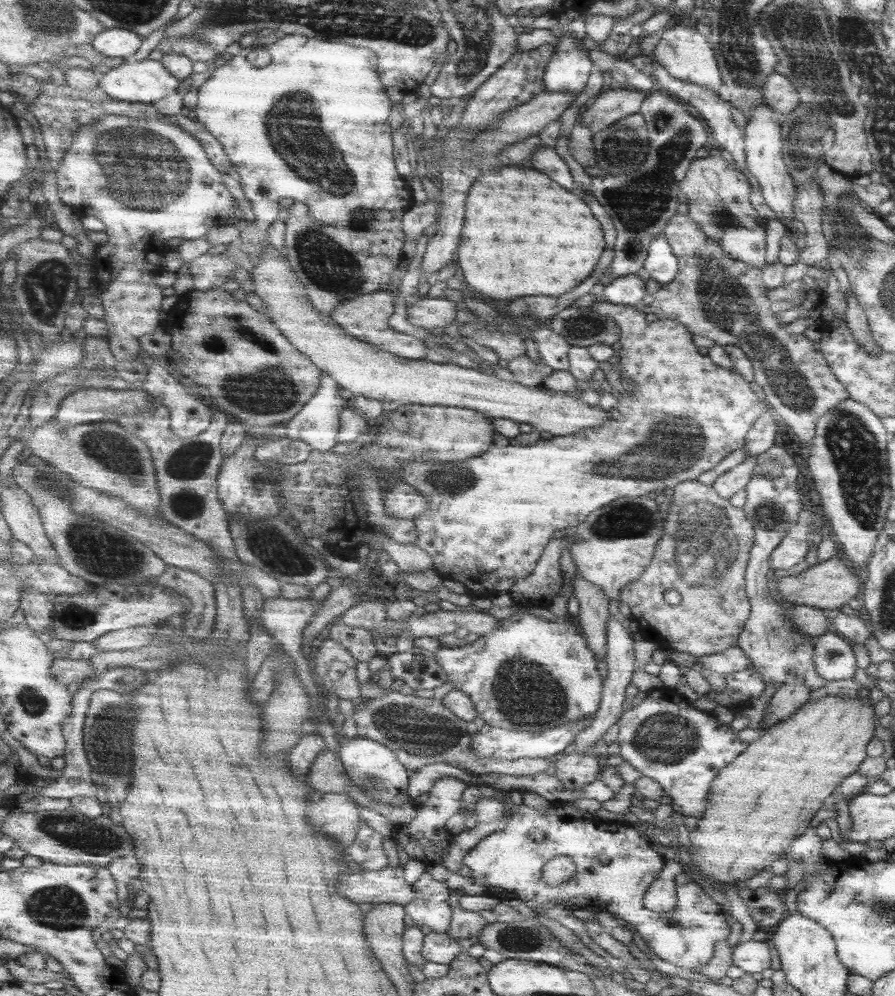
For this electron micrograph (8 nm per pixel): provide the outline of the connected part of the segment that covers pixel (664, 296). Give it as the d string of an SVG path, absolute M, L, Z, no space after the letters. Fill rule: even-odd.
M677 214L663 234L681 260L681 272L677 280L655 294L655 302L645 306L643 312L653 314L657 320L679 322L693 334L713 340L717 346L737 346L743 350L753 364L753 382L765 392L765 404L771 406L775 416L809 450L817 420L849 398L843 382L833 376L829 364L805 334L787 334L783 326L777 324L769 306L771 298L765 296L767 288L763 286L759 268L735 260L691 214Z

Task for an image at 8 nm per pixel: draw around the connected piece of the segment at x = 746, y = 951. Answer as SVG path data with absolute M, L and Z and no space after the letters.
M755 940L739 942L733 948L731 962L745 974L763 972L765 968L769 968L769 950L771 950L769 942L755 942Z

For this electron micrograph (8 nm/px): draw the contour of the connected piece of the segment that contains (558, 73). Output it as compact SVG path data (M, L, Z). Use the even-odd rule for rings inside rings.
M575 38L559 40L557 54L551 58L547 74L545 74L545 88L553 94L569 94L581 96L585 88L589 88L589 78L595 64L589 60L589 52L581 46Z

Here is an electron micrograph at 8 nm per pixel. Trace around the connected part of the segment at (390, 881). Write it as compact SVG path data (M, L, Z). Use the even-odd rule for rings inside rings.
M385 868L381 872L351 872L341 880L341 894L353 902L381 904L411 904L417 900L413 884L405 878L405 868Z

